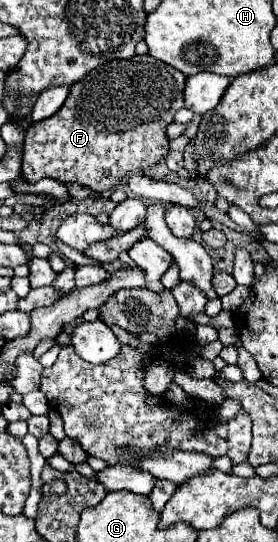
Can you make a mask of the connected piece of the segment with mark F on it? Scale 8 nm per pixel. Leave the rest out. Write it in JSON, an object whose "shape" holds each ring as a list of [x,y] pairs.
{"shape":[[[150,55],[108,61],[102,67],[90,71],[82,81],[70,87],[70,93],[58,113],[28,127],[22,155],[22,177],[28,183],[50,177],[58,183],[78,183],[98,193],[114,191],[126,173],[140,173],[148,169],[148,165],[154,165],[166,157],[166,127],[172,123],[174,113],[184,107],[184,81],[186,75],[182,75],[178,69],[172,69],[170,65],[164,65],[162,61],[156,61]]]}

